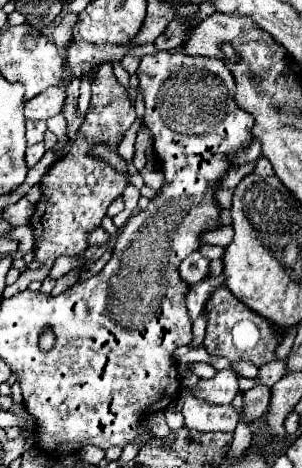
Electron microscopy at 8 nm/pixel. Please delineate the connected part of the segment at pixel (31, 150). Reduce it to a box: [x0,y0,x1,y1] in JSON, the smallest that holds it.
[25,143,45,167]

